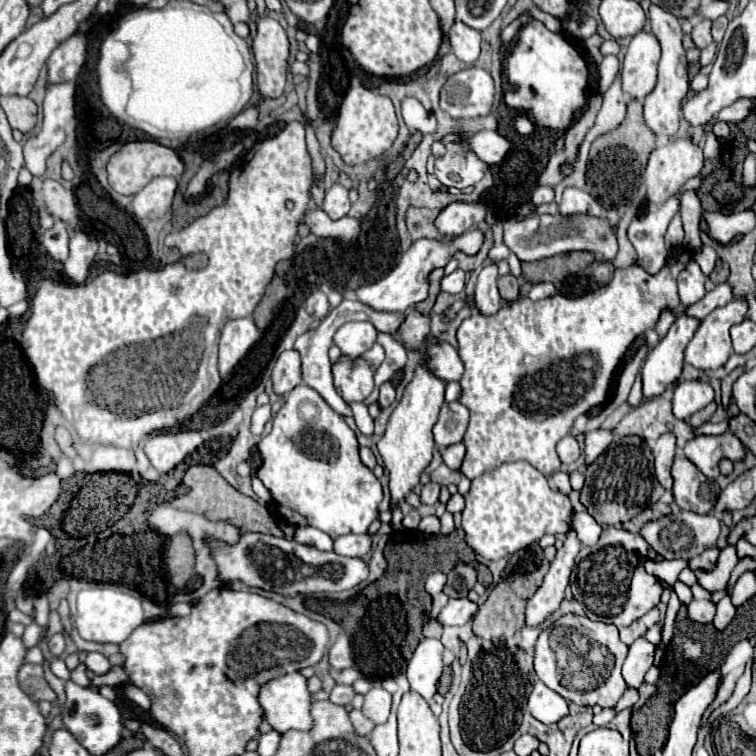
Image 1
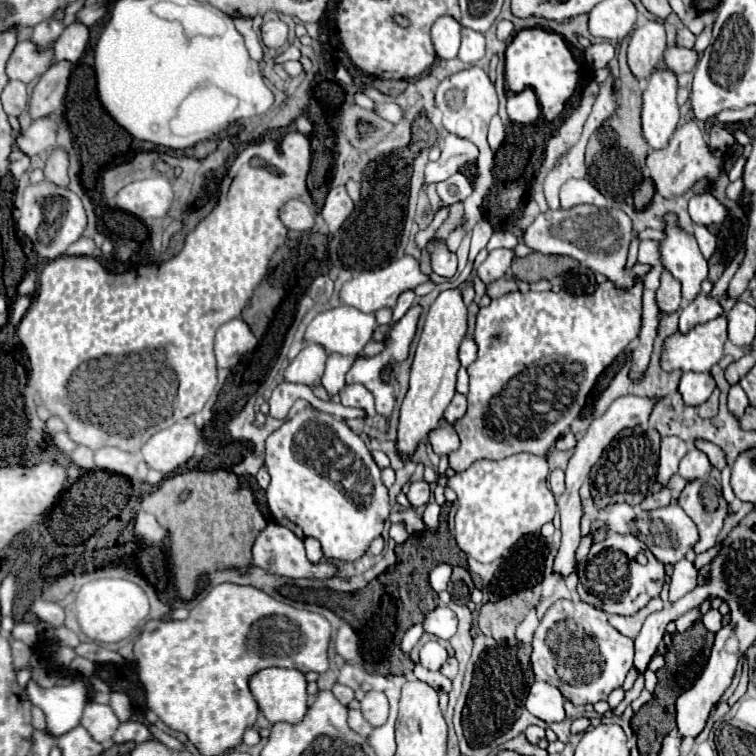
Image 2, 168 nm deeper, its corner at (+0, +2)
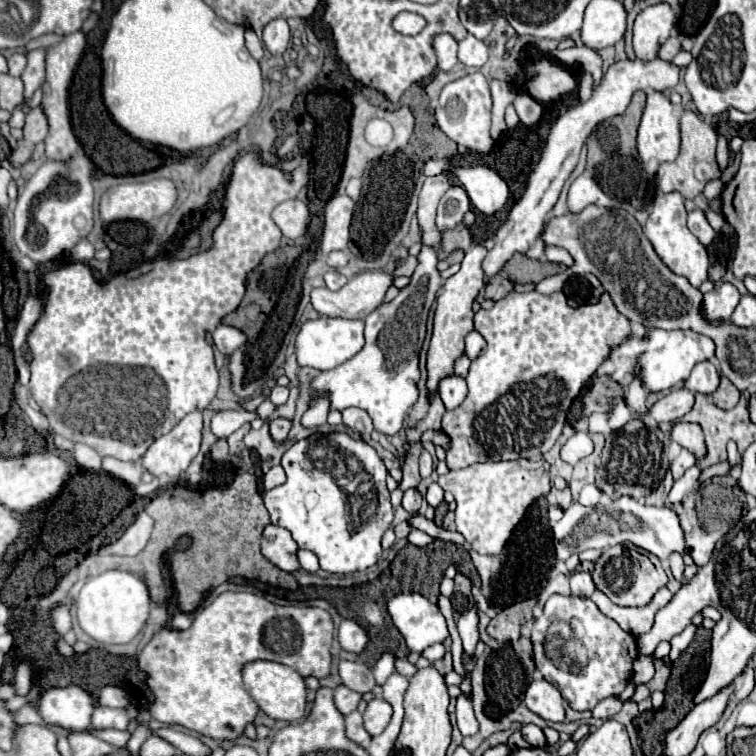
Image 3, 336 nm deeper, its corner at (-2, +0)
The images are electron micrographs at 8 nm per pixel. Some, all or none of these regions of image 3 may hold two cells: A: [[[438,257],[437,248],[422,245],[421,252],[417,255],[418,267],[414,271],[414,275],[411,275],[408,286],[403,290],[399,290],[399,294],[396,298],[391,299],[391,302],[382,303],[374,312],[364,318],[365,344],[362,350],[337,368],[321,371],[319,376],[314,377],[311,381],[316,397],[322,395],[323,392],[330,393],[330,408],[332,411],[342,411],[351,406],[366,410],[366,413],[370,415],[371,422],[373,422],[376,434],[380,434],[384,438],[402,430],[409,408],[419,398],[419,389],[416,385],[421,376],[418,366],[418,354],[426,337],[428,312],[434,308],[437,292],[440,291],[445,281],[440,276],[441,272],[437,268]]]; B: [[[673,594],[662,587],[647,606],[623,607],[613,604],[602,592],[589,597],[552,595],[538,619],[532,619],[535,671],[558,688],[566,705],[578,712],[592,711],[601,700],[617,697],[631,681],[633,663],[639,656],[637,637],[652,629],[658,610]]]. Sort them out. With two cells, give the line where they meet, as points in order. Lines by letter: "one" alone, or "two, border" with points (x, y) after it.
A: one
B: two, border (589, 596), (604, 614), (636, 637)

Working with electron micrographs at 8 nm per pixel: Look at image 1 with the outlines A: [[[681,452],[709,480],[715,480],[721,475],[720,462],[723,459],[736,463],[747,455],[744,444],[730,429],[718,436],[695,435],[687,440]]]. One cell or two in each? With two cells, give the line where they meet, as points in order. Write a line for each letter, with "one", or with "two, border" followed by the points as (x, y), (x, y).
A: one

